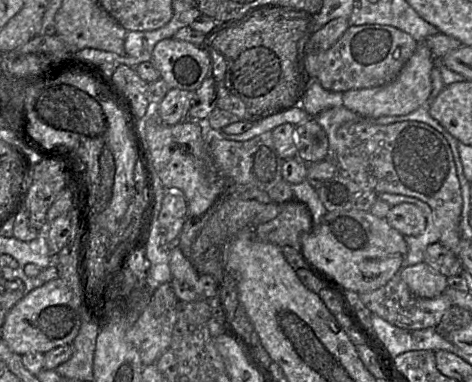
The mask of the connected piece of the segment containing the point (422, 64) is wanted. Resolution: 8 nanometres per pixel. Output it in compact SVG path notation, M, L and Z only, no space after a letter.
M419 43L413 55L405 63L398 76L388 84L372 88L343 92L343 106L364 118L403 116L421 107L432 92L431 72L435 58L425 43Z

